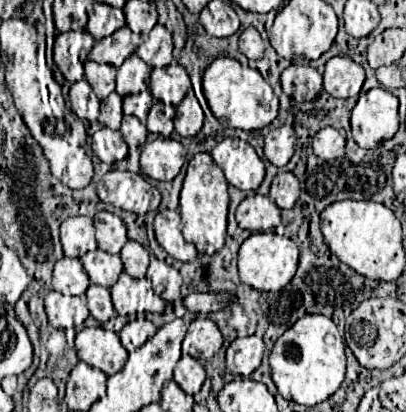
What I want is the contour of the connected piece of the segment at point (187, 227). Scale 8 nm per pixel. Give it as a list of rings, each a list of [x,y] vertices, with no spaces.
[[[199,152],[191,158],[187,166],[187,174],[181,188],[181,222],[183,222],[183,234],[187,242],[193,242],[199,250],[199,254],[215,254],[225,244],[227,234],[227,206],[229,206],[229,192],[227,192],[227,180],[223,170],[213,162],[211,154]]]

